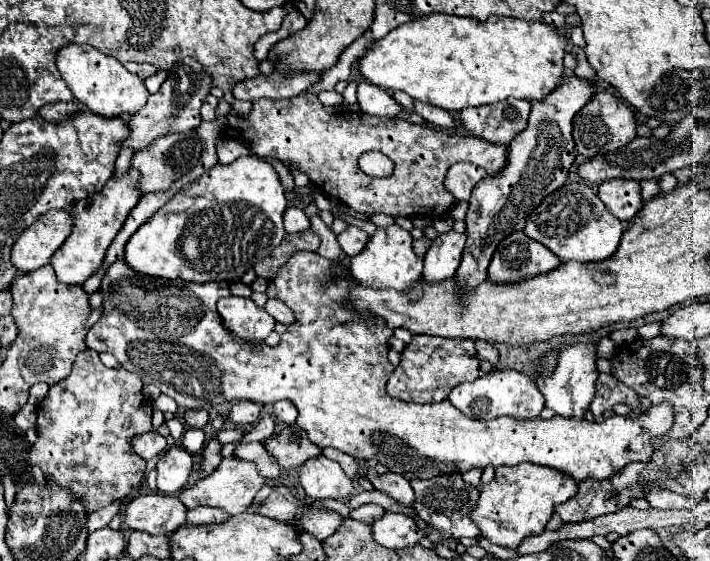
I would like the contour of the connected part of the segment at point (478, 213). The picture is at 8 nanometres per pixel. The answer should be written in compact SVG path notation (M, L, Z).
M570 76L564 78L562 84L550 96L546 96L546 100L532 102L528 128L526 132L520 132L508 146L506 166L498 174L480 180L470 196L470 206L464 218L468 240L460 268L454 276L456 290L470 292L476 288L476 284L484 282L496 246L510 232L524 230L530 212L568 180L568 170L576 158L572 140L572 118L594 92L594 84Z

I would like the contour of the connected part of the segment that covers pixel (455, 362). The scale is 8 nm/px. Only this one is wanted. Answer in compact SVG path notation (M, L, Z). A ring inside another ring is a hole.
M414 334L410 344L406 344L400 364L394 368L388 378L386 392L392 398L404 402L442 402L448 398L450 390L462 382L474 382L478 378L478 356L474 348L474 340L442 340L438 336Z

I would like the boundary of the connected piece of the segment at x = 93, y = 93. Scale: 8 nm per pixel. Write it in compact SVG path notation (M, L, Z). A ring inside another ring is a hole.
M70 44L70 46L62 48L58 52L56 66L58 66L66 86L74 94L74 98L98 116L110 116L110 118L132 116L134 112L140 112L150 98L150 92L146 90L144 80L140 80L138 76L128 72L112 56L106 56L92 46Z

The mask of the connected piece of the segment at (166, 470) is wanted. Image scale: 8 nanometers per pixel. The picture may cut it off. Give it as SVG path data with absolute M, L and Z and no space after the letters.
M176 444L168 448L158 458L156 464L158 490L162 494L178 494L188 484L190 470L192 470L192 456L184 446Z

